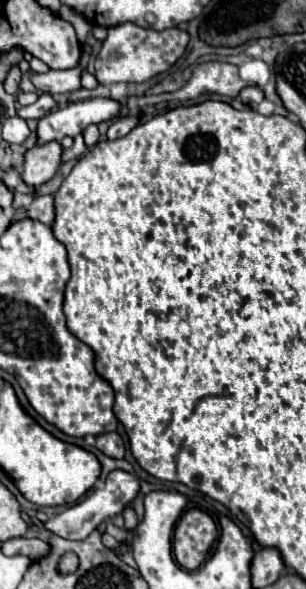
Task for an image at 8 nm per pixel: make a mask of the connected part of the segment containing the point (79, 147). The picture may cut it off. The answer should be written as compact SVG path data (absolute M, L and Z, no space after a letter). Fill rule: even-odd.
M77 135L77 137L75 137L75 143L73 143L73 147L65 151L65 155L63 155L63 161L65 161L65 159L71 159L71 157L79 157L81 153L85 153L85 149L87 149L87 147L85 147L83 135Z

